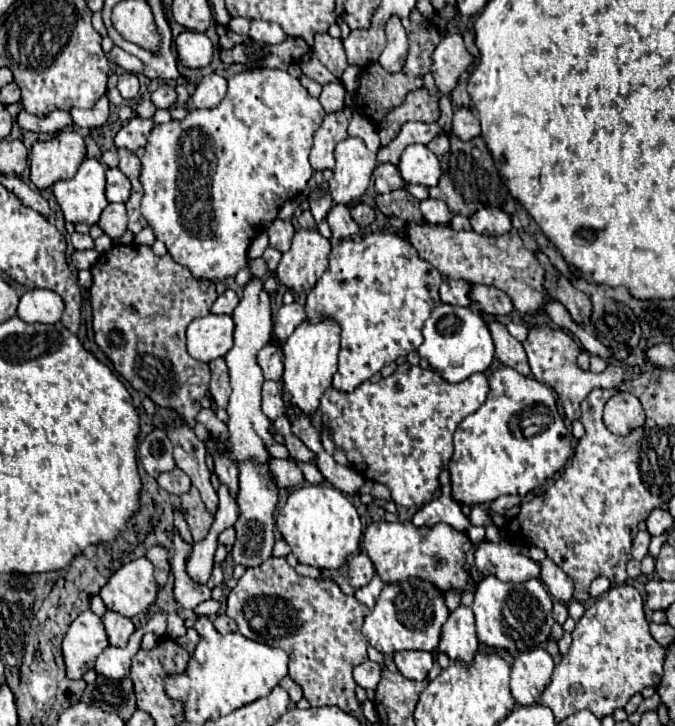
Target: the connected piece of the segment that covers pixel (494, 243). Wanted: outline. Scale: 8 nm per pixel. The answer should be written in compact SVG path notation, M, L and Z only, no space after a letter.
M408 222L404 240L408 240L418 250L422 260L430 262L440 274L448 278L462 278L472 284L490 284L500 288L512 298L514 310L520 314L540 312L546 300L546 292L542 290L544 270L538 264L534 252L524 248L516 230L502 236L482 236L474 230L454 230L448 224L430 226L428 222Z

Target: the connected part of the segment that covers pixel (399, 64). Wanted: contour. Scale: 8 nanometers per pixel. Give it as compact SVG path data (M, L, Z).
M392 16L386 22L386 36L388 36L388 44L382 50L378 62L380 62L380 66L386 72L396 74L396 72L400 72L404 68L404 60L406 60L406 54L408 54L406 30L400 24L400 18L398 16Z

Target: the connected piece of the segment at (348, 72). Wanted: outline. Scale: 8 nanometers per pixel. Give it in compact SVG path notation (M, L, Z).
M348 66L342 74L342 84L346 86L346 90L350 94L354 94L358 90L358 82L360 82L360 68L358 66Z

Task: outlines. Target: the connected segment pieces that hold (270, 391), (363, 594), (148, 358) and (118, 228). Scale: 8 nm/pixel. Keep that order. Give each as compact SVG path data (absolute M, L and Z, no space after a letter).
M266 380L262 384L262 412L274 422L276 418L284 416L284 402L278 394L278 388L276 388L276 382L272 380Z
M376 574L376 576L370 580L370 584L366 584L364 588L358 588L354 596L358 598L358 602L362 602L362 604L366 604L368 608L372 608L372 606L376 604L378 596L380 596L382 586L384 586L384 582L382 582L382 578L378 578L378 574Z
M116 244L110 252L102 254L92 268L94 282L90 286L90 304L94 316L94 340L100 350L110 358L116 372L120 372L136 390L144 392L152 402L176 410L190 428L196 424L200 400L208 394L210 368L194 360L186 350L186 328L194 318L208 316L210 306L218 298L214 282L196 280L188 268L176 264L170 254L156 256L150 246L142 244Z
M108 204L100 216L98 226L110 238L120 238L126 232L126 206L124 204Z

